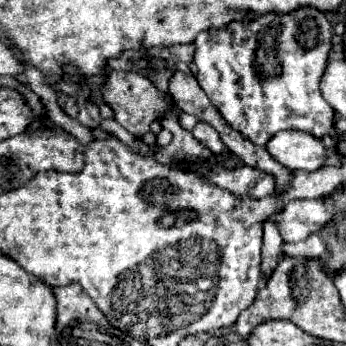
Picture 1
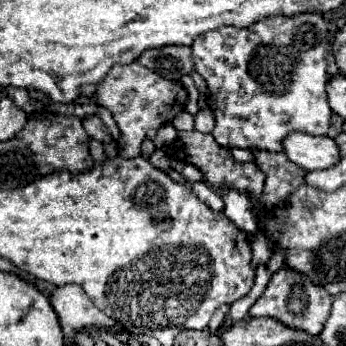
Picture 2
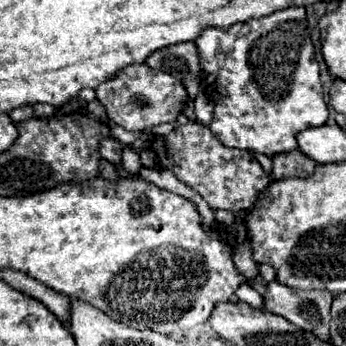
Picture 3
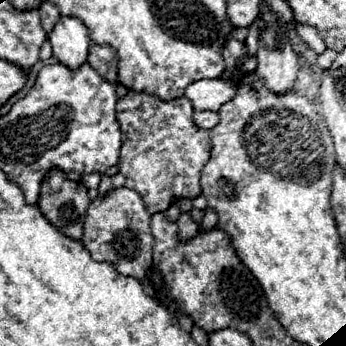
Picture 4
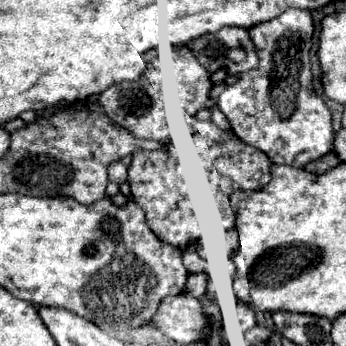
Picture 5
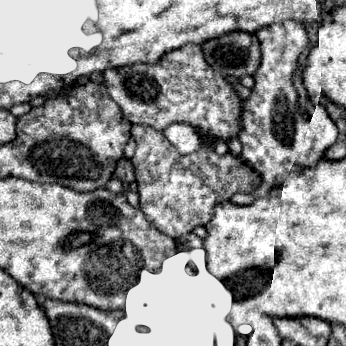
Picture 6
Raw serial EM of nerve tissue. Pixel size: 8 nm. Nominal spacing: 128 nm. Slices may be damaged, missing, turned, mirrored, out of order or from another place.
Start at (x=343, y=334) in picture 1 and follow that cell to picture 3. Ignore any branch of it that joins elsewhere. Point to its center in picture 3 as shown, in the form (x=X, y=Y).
(x=309, y=311)

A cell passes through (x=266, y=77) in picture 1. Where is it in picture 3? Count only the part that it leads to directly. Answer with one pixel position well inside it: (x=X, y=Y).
(x=265, y=82)

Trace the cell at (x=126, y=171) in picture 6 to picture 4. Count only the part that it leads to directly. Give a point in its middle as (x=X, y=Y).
(x=188, y=227)

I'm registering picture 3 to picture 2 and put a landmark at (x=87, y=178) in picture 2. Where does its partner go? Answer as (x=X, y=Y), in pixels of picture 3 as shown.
(x=87, y=183)

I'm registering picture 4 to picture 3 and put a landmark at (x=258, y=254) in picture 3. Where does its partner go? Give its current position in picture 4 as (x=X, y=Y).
(x=203, y=59)

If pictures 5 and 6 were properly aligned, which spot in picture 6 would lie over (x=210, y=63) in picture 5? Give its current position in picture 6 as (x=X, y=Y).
(x=207, y=70)

